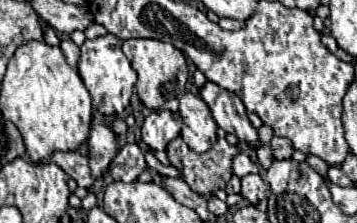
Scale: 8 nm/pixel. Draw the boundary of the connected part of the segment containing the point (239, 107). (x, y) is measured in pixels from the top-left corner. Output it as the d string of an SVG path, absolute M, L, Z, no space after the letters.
M207 81L207 85L201 89L199 95L209 105L215 123L225 133L233 133L241 143L249 145L251 149L257 149L261 145L259 133L253 127L253 123L249 121L243 101L235 93L225 91L225 89L217 87L215 83Z

